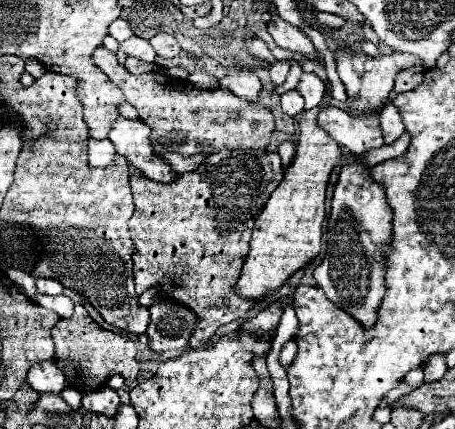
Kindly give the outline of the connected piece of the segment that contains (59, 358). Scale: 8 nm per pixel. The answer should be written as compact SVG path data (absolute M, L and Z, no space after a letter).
M81 302L75 304L75 312L71 318L61 318L53 330L51 338L55 344L55 364L63 370L67 384L79 392L93 392L107 384L113 374L121 374L127 380L133 380L139 374L139 364L135 360L135 344L133 340L103 330L89 316Z

